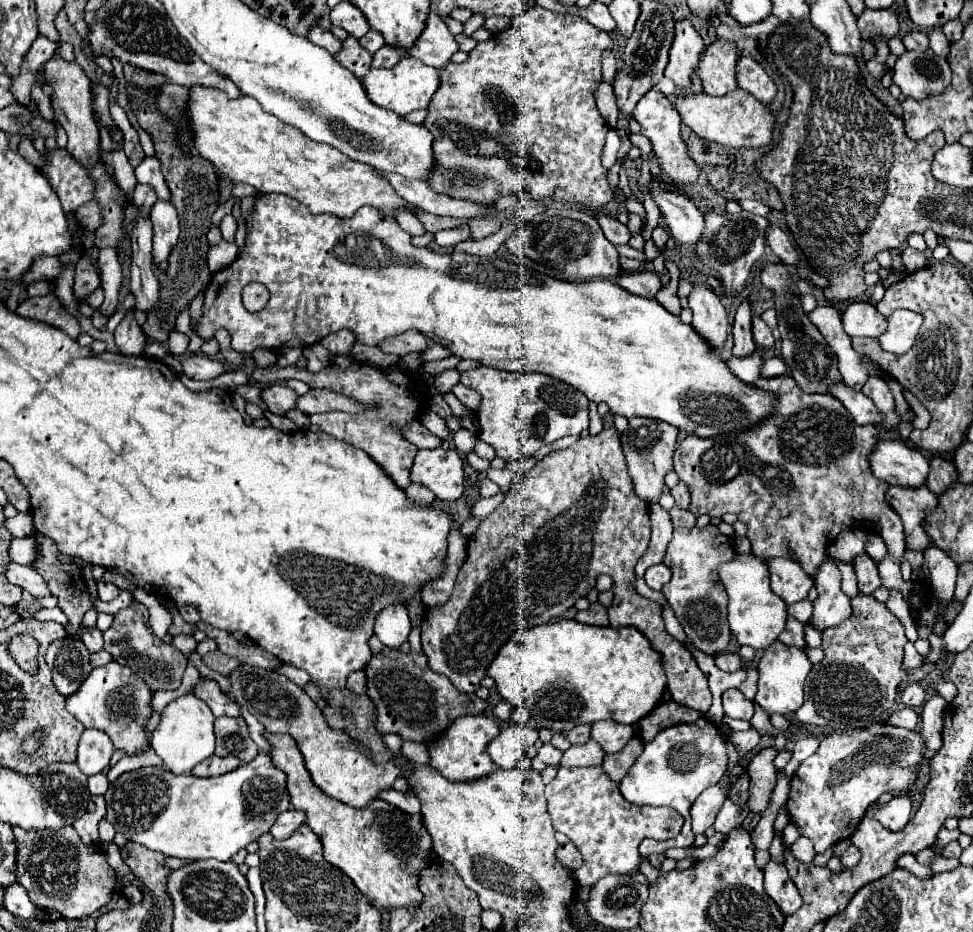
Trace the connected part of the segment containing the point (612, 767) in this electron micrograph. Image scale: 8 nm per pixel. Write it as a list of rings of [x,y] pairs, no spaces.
[[[634,736],[624,750],[620,750],[616,754],[606,754],[604,762],[602,762],[602,768],[608,774],[608,778],[612,778],[614,782],[620,782],[624,778],[624,774],[630,770],[630,766],[634,764],[636,756],[640,756],[642,746],[644,744],[640,742],[640,738]]]

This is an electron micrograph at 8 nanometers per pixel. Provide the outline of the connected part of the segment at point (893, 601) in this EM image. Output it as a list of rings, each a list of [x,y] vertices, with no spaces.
[[[890,590],[890,598],[886,600],[886,608],[892,610],[892,614],[896,614],[896,618],[900,622],[904,622],[904,628],[906,628],[906,638],[910,642],[916,642],[918,634],[916,634],[916,624],[912,620],[912,614],[910,614],[910,606],[908,602],[902,598],[902,594],[898,590]]]

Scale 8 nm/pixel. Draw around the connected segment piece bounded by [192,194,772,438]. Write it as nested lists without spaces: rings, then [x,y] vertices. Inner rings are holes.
[[[260,194],[260,198],[256,198],[254,202],[254,210],[250,214],[248,220],[248,236],[246,236],[246,246],[244,250],[238,254],[238,258],[224,268],[222,272],[212,276],[212,282],[208,286],[204,304],[202,304],[202,318],[192,326],[194,334],[198,334],[202,340],[210,340],[214,338],[216,330],[226,328],[232,336],[232,348],[236,352],[254,352],[258,348],[270,348],[270,350],[280,350],[280,348],[294,348],[300,346],[310,346],[320,342],[324,336],[338,332],[338,330],[350,330],[356,336],[358,344],[366,344],[366,346],[378,346],[380,342],[400,336],[408,330],[418,330],[420,334],[424,334],[428,340],[442,344],[446,350],[450,350],[452,356],[458,358],[470,358],[480,362],[482,366],[492,366],[504,372],[540,372],[552,378],[558,378],[570,386],[574,386],[576,390],[580,390],[590,402],[606,402],[612,414],[620,414],[626,418],[634,418],[634,416],[644,416],[644,418],[654,418],[654,420],[662,420],[668,422],[688,434],[696,434],[700,438],[710,438],[716,434],[724,434],[724,432],[732,432],[732,430],[742,430],[744,426],[752,426],[756,422],[760,422],[762,418],[768,416],[768,410],[772,410],[772,398],[768,398],[768,394],[760,394],[760,390],[752,390],[752,386],[740,382],[726,366],[726,362],[722,362],[718,358],[718,354],[714,350],[708,352],[706,342],[692,330],[690,324],[682,324],[678,316],[670,314],[668,310],[664,310],[656,300],[648,300],[648,298],[638,298],[628,294],[624,288],[616,286],[610,280],[586,280],[586,282],[568,282],[568,280],[558,280],[558,278],[550,278],[544,274],[538,274],[530,268],[524,268],[520,264],[502,260],[502,258],[488,258],[488,256],[470,256],[466,254],[466,262],[456,262],[454,258],[464,260],[462,256],[452,256],[452,254],[438,254],[430,248],[416,248],[412,244],[412,236],[408,232],[404,232],[400,228],[400,224],[396,222],[396,218],[392,216],[384,216],[378,208],[374,206],[362,206],[360,210],[356,210],[356,214],[352,218],[338,218],[334,214],[310,214],[310,210],[296,202],[294,198],[288,198],[284,194]],[[250,282],[260,282],[268,288],[270,292],[270,300],[266,304],[264,310],[250,314],[244,306],[242,306],[242,288]]]

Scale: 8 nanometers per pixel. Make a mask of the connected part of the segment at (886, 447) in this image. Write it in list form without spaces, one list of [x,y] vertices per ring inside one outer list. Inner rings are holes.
[[[880,440],[868,454],[876,478],[896,486],[922,486],[928,476],[928,458],[902,440]]]

